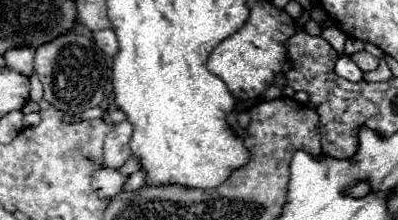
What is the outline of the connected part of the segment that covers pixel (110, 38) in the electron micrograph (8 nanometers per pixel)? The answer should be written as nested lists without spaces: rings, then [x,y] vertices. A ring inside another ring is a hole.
[[[100,30],[100,32],[94,32],[94,40],[96,40],[96,46],[108,54],[108,56],[114,56],[118,52],[118,40],[116,40],[116,34],[114,30]]]

